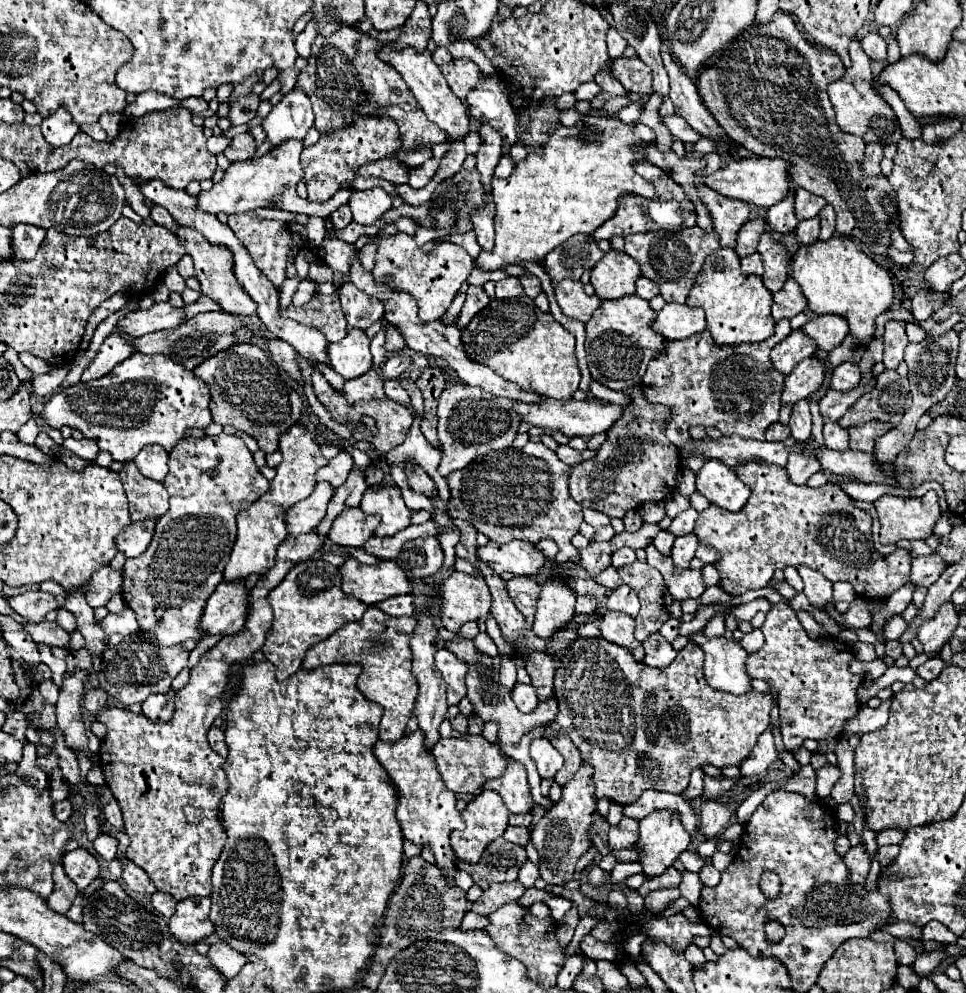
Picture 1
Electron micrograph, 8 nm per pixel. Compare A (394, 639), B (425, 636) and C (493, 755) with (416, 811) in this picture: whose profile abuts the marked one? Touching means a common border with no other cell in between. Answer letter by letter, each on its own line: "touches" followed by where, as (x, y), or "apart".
A: touches (392, 741)
B: touches (424, 739)
C: touches (440, 773)

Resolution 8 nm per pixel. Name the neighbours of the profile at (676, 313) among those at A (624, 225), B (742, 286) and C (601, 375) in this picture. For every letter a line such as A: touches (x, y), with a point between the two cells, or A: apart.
A: apart
B: touches (702, 310)
C: touches (655, 330)

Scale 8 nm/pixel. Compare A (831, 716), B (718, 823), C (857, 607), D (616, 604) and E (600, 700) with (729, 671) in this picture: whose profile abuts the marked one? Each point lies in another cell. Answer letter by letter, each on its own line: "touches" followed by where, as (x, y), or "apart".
A: touches (745, 667)
B: apart
C: apart
D: apart
E: touches (706, 677)

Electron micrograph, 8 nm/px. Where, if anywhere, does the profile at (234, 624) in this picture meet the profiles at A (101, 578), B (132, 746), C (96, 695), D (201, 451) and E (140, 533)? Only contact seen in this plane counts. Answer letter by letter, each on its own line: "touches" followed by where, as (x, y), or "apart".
A: apart
B: touches (246, 617)
C: apart
D: touches (205, 606)
E: apart

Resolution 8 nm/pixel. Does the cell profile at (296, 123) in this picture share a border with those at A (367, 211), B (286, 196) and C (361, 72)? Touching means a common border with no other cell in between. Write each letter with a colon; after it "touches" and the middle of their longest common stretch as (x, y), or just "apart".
A: apart
B: touches (286, 139)
C: touches (310, 102)

